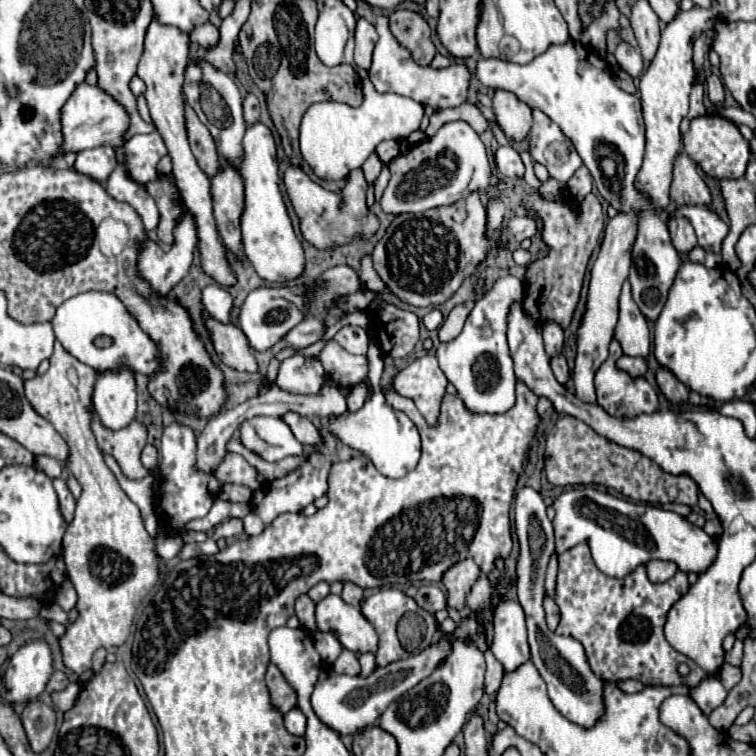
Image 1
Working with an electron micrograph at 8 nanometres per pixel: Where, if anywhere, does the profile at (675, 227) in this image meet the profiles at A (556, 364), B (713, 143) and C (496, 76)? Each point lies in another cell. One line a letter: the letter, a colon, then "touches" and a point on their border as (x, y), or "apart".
A: apart
B: apart
C: touches (671, 238)

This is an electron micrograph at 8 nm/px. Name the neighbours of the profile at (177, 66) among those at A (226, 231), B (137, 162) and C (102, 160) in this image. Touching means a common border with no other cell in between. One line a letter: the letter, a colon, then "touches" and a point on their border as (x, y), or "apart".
A: touches (215, 218)
B: touches (162, 140)
C: apart

